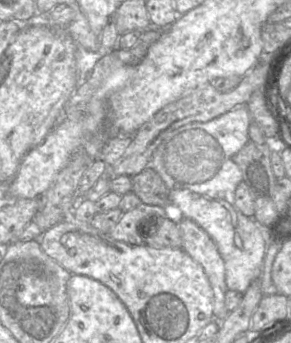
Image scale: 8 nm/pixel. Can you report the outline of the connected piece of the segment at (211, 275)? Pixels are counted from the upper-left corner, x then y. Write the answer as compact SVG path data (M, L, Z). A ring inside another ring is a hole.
M182 218L178 226L182 238L181 248L204 269L213 291L214 319L221 321L229 313L225 306L225 293L228 288L224 261L214 241L197 223Z

